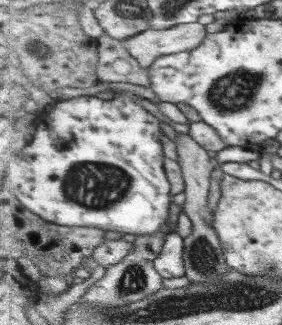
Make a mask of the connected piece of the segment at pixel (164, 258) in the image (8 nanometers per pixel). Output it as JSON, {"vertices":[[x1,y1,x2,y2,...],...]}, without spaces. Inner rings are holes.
{"vertices":[[178,227,166,236,164,250,160,258,156,260,158,271,166,279,176,279,187,275,187,266,185,261,185,238,178,233]]}

